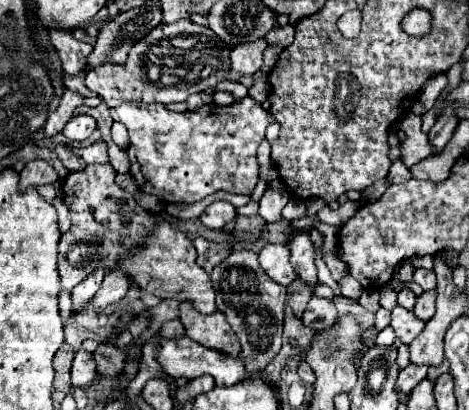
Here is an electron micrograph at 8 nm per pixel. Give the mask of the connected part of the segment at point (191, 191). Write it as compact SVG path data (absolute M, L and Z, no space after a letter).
M245 96L243 100L235 100L229 106L203 104L195 112L171 112L163 104L151 102L125 102L117 108L111 108L111 118L119 120L129 130L129 160L133 178L141 192L157 196L163 204L195 204L207 198L213 192L229 192L229 194L251 194L259 180L259 162L257 148L265 140L265 130L271 122L275 122L273 114L265 110L255 98Z

